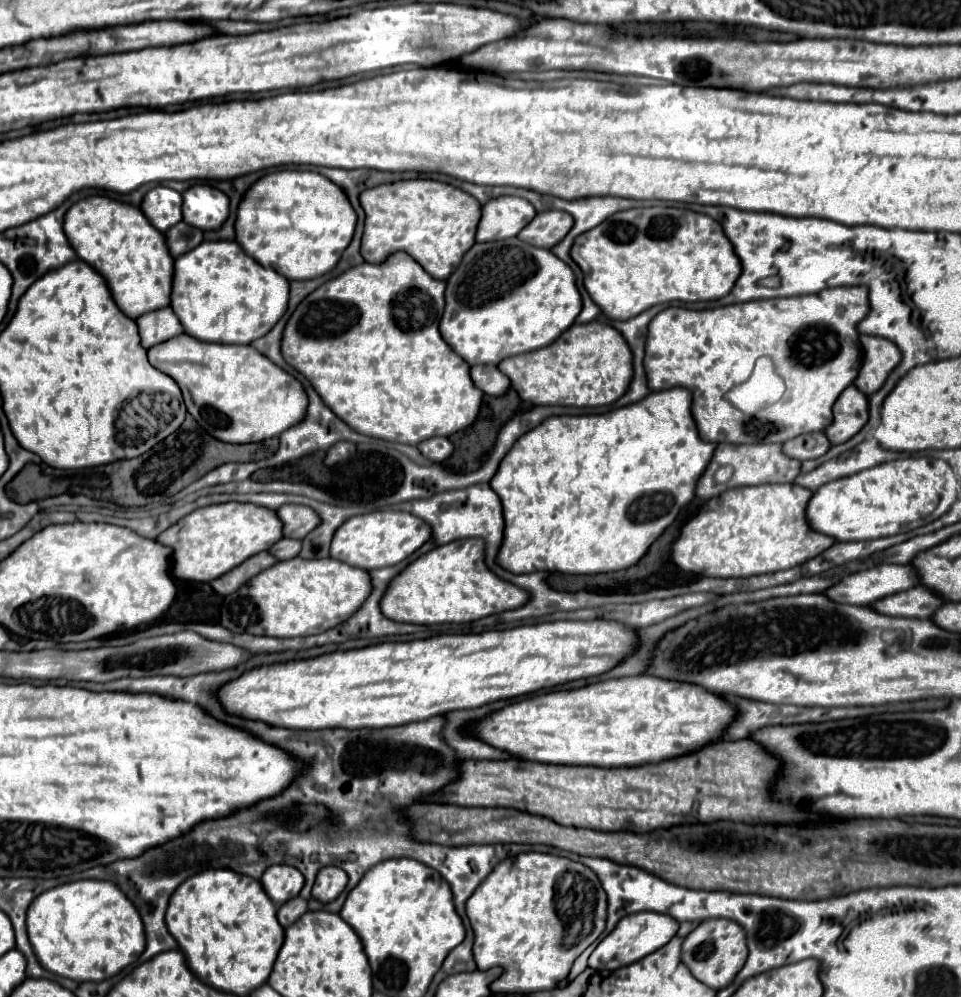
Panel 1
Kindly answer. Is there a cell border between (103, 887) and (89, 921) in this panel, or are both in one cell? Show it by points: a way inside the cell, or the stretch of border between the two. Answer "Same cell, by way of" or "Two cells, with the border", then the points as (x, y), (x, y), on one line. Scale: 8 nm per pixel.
Same cell, by way of (99, 902), (73, 927), (87, 932)

